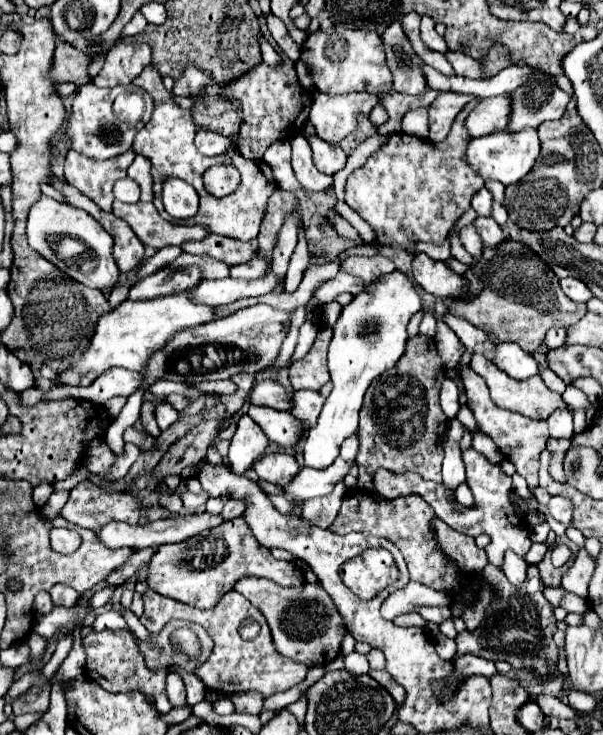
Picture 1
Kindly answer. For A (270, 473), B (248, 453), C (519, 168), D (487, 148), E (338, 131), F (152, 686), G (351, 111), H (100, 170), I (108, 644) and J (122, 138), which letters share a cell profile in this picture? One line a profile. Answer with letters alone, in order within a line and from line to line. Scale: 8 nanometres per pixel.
A
B
C D
E G
F I
H
J

